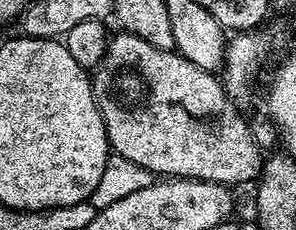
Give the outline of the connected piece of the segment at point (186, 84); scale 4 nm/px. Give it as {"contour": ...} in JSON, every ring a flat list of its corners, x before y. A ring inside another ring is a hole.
{"contour":[[125,32,113,33,100,63,91,71,94,100,106,124,111,153,125,157,155,176,197,178,203,182,248,182,259,179,262,153,250,127,240,115,241,107,225,92,213,71,190,64,175,49,152,47,146,40]]}

